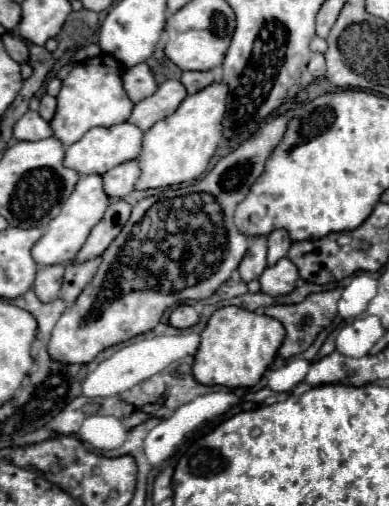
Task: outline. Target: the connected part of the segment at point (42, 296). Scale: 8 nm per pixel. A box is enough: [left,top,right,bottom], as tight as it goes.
[33,264,63,302]

